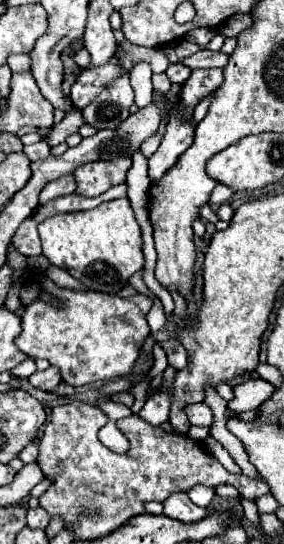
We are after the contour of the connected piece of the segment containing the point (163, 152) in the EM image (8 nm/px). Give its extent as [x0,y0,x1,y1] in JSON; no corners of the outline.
[149,103,195,181]

